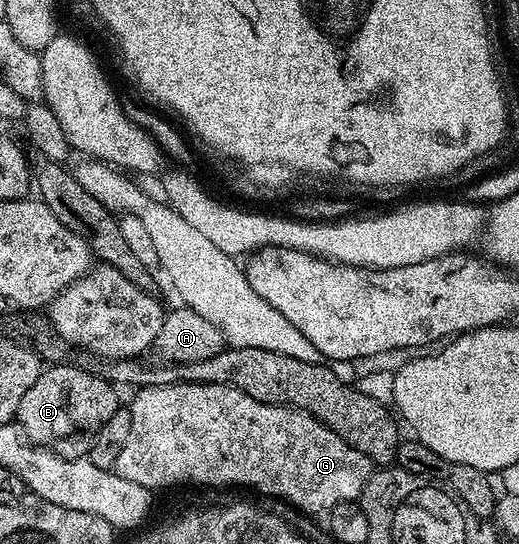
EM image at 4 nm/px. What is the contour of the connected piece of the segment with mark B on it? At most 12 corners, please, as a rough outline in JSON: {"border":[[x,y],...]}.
{"border":[[50,365],[16,422],[67,457],[116,413],[109,378]]}

